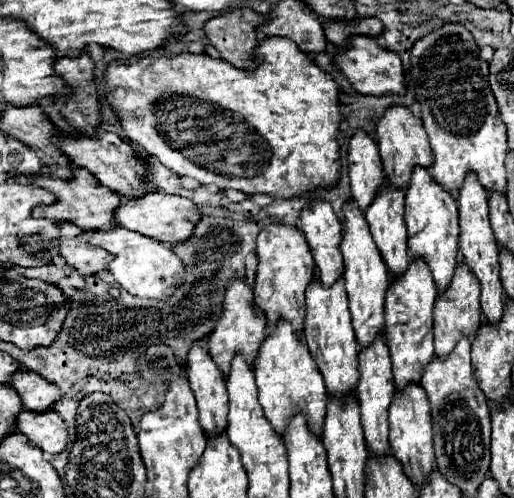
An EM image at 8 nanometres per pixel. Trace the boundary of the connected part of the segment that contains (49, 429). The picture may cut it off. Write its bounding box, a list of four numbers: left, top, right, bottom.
[18,409,68,455]

